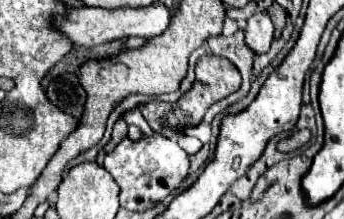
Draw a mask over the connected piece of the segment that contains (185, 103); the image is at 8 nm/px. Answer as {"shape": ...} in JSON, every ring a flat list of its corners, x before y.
{"shape":[[205,54,205,56,201,56,201,58,197,60,195,82,193,82,193,86,191,86,189,92,185,92,185,94,183,94,177,102,173,102,173,104,167,104,167,102,161,102,161,100,155,98,155,100,151,100,151,102,139,106,139,110,141,110,143,118,149,122,149,126,153,128,153,132,163,134,163,136,171,136,171,134,175,134,175,132,179,132,179,130,197,126,197,124,203,120,207,108,209,108,213,102,217,102,217,100,229,96,229,94,235,92,239,86,241,86,241,74,239,74,239,70,237,70,235,64,231,64,225,56]]}

